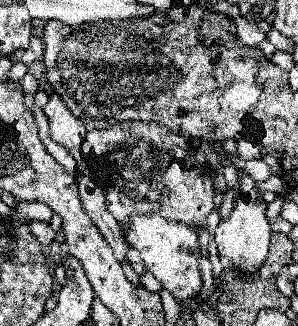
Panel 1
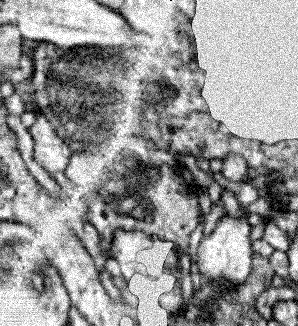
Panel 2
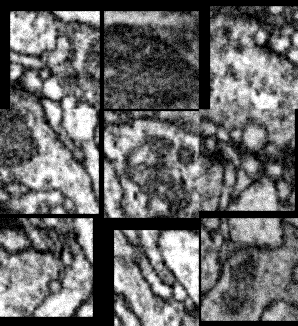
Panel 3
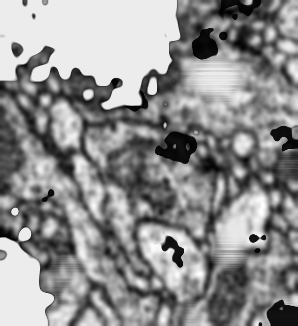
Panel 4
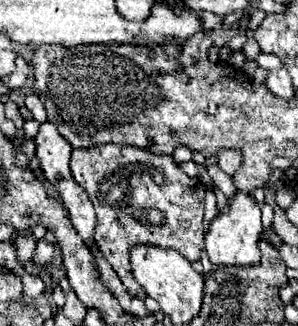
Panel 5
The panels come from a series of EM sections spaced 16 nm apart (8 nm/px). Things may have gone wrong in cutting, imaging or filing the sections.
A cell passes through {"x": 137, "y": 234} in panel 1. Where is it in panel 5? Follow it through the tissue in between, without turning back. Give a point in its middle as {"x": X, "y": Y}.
{"x": 167, "y": 276}

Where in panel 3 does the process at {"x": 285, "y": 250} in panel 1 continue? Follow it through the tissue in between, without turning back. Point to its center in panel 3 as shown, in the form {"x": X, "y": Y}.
{"x": 253, "y": 278}

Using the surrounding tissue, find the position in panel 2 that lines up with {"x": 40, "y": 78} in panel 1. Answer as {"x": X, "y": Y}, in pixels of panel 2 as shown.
{"x": 27, "y": 99}

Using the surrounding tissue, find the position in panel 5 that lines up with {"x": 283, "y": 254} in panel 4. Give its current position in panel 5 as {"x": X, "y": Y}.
{"x": 276, "y": 269}

